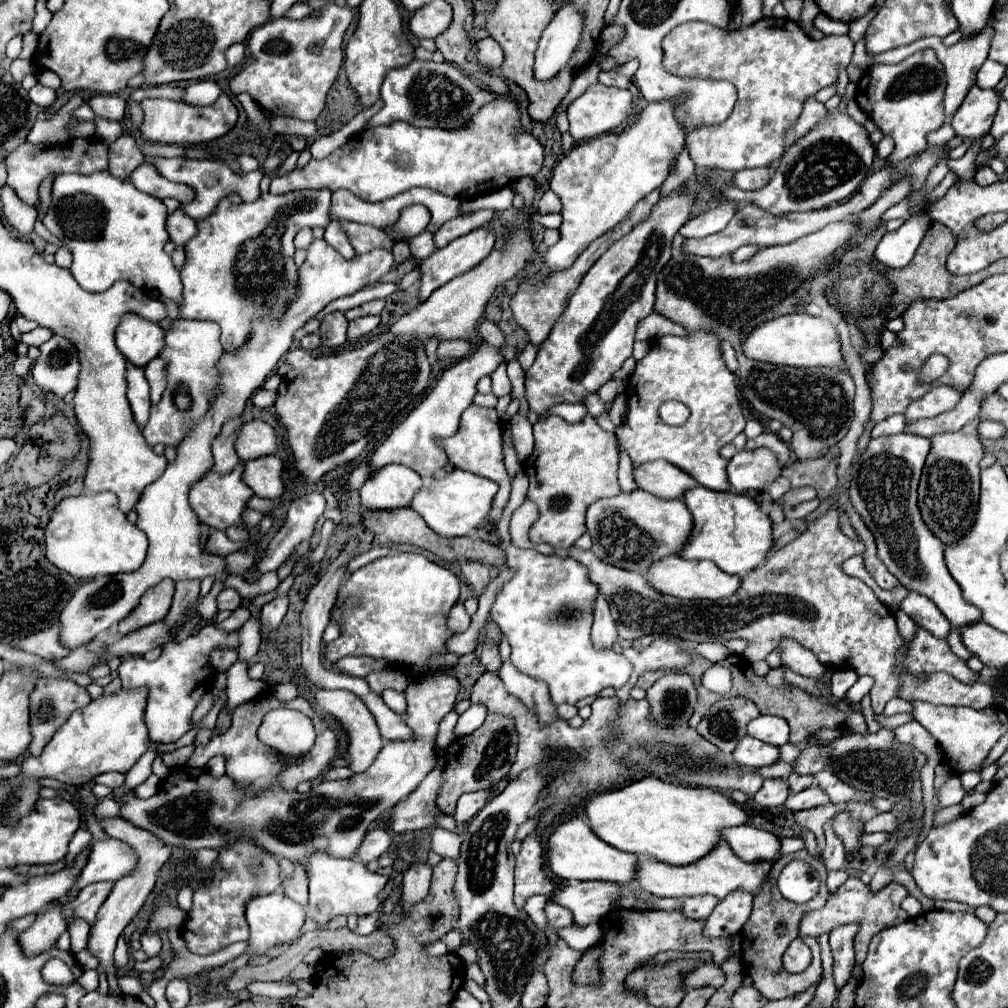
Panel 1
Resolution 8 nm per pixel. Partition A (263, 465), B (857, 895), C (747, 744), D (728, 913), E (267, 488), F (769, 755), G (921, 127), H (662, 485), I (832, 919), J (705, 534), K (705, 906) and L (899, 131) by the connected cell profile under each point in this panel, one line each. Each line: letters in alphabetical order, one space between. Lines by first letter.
A E
B I
C F
D
G L
H
J
K

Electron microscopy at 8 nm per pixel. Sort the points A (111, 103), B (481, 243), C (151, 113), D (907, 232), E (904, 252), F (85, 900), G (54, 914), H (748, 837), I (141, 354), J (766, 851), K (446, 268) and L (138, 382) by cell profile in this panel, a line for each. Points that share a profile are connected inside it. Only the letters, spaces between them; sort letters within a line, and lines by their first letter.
A
B K
C
D E
F
G
H J
I
L

